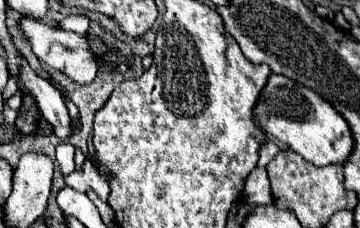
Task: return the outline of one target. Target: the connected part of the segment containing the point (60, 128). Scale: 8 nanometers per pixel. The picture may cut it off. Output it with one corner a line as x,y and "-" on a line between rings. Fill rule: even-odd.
22,63
22,79
26,79
26,87
30,87
32,95
38,101
38,107
42,111
42,117
52,125
54,135
58,135
58,139
68,139
72,135
70,129
70,115
64,103
62,93
52,87
46,79
38,77
28,63

